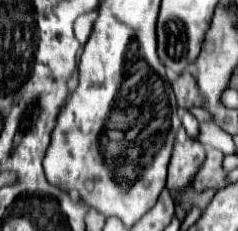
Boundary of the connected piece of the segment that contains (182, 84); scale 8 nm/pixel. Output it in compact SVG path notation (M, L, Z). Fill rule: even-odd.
M187 69L173 81L173 91L175 91L179 107L189 109L193 105L201 105L199 91L197 91L197 85L195 85L195 77Z

